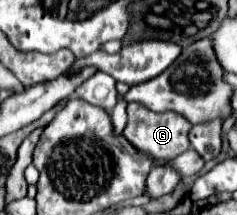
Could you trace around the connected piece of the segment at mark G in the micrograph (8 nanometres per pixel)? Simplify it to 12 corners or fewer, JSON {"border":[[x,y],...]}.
{"border":[[128,104],[124,138],[150,156],[190,148],[192,124]]}

